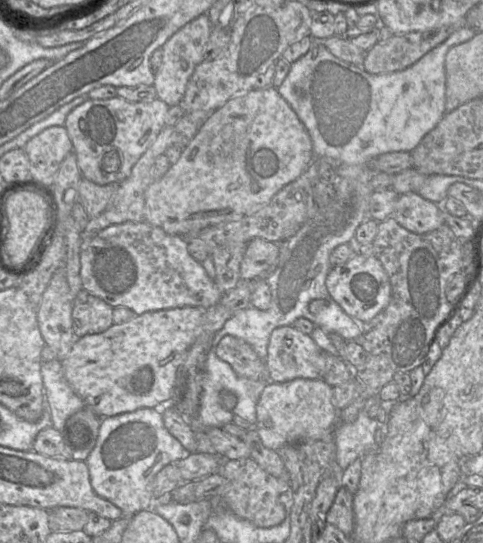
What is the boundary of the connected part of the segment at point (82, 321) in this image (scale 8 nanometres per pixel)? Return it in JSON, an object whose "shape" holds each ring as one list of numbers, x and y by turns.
{"shape":[[82,289,73,300,72,327,76,338,99,334,113,324,113,307]]}

